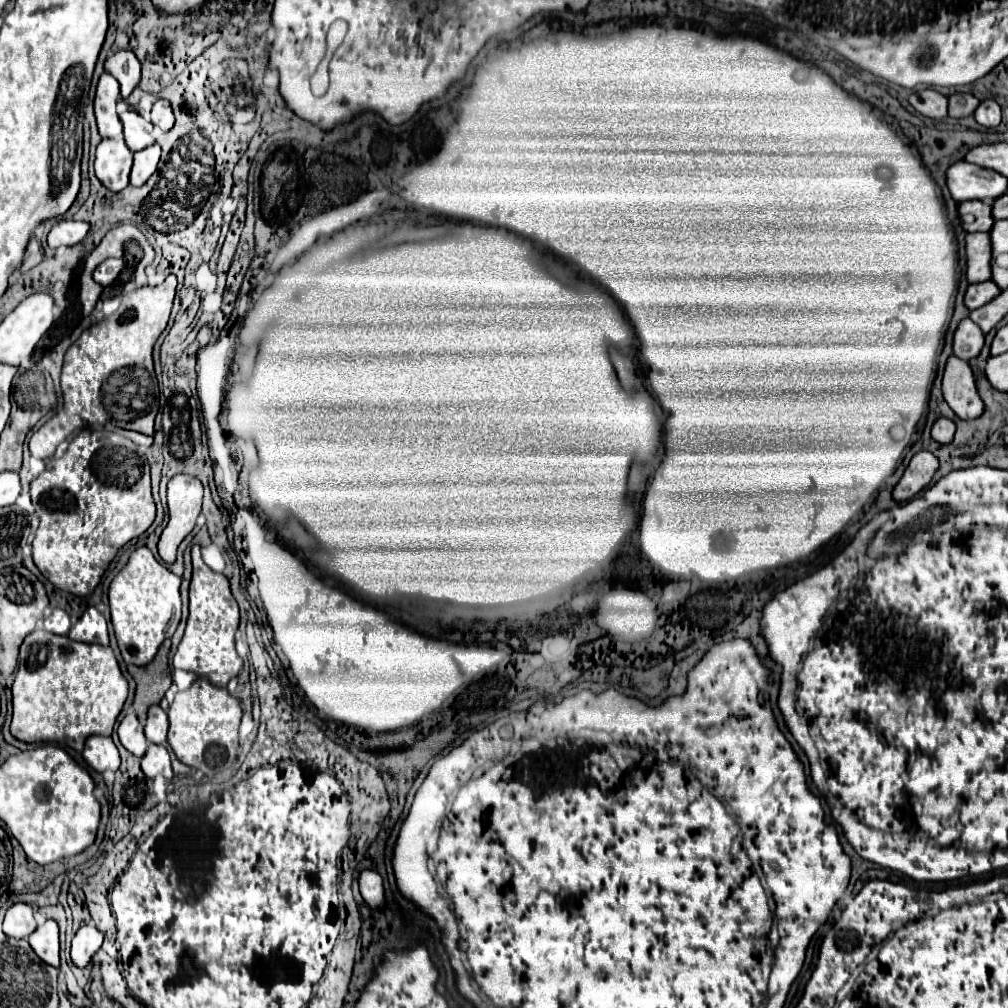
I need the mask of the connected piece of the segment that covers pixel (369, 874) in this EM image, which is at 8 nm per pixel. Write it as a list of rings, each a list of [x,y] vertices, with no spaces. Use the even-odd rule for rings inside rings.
[[[364,870],[360,874],[360,892],[362,892],[362,898],[366,900],[368,906],[372,906],[376,910],[386,908],[386,894],[384,894],[384,888],[382,888],[378,872]]]

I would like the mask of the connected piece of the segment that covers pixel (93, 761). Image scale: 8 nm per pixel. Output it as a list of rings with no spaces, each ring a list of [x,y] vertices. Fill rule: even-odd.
[[[90,736],[82,752],[86,764],[96,772],[116,770],[120,766],[120,754],[108,736]]]

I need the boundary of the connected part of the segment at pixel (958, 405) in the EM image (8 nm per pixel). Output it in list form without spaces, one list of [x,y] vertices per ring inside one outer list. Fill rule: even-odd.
[[[948,358],[942,378],[942,394],[954,414],[962,420],[978,418],[984,410],[984,404],[976,392],[972,368],[962,358]]]

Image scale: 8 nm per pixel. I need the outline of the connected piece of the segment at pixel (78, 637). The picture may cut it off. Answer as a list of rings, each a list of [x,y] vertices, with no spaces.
[[[88,608],[80,620],[70,628],[68,638],[76,640],[76,642],[88,642],[88,644],[108,644],[108,626],[106,626],[106,618],[96,610],[96,608]]]

